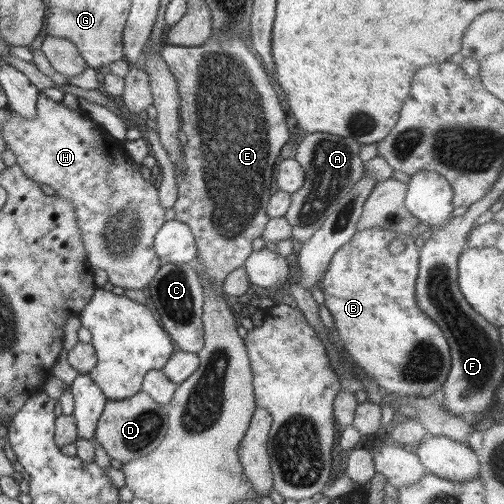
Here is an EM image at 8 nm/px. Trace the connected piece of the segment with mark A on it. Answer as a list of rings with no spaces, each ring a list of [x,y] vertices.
[[[326,132],[308,133],[297,148],[295,159],[304,169],[306,182],[302,188],[291,195],[291,203],[285,214],[292,227],[292,236],[304,243],[310,240],[324,223],[326,216],[333,210],[331,204],[352,190],[352,186],[362,178],[363,164],[358,154],[361,144],[354,138],[344,138]]]

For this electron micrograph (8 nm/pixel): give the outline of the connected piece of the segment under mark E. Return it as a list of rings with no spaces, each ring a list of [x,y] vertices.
[[[222,32],[220,36],[210,36],[210,41],[206,42],[200,47],[186,47],[186,46],[174,46],[166,45],[162,48],[163,60],[168,63],[168,67],[171,68],[172,76],[176,79],[176,87],[178,87],[178,94],[181,96],[180,104],[180,120],[181,129],[187,136],[187,144],[182,148],[182,155],[184,160],[181,164],[176,166],[176,184],[178,186],[178,199],[174,203],[173,209],[175,212],[175,219],[180,222],[186,223],[195,238],[195,244],[197,246],[198,254],[196,254],[194,260],[194,270],[200,278],[200,282],[208,281],[214,285],[214,289],[218,289],[222,296],[226,296],[222,283],[226,276],[230,274],[236,267],[242,267],[246,258],[252,253],[252,242],[255,238],[258,238],[264,232],[266,224],[270,220],[268,213],[266,212],[266,205],[268,204],[271,195],[271,182],[272,175],[276,172],[276,158],[278,154],[282,152],[282,146],[286,144],[288,140],[288,126],[286,126],[286,116],[280,108],[280,102],[276,98],[276,92],[274,88],[270,86],[270,80],[268,76],[264,74],[260,62],[254,58],[254,54],[242,44],[242,40],[238,36],[228,36],[228,32]]]

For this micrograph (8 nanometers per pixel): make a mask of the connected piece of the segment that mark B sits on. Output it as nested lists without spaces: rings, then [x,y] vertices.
[[[372,227],[356,230],[348,243],[340,246],[334,253],[322,279],[324,286],[324,306],[330,310],[339,340],[354,362],[360,366],[370,379],[374,379],[388,393],[396,396],[430,397],[443,388],[451,369],[449,344],[440,327],[416,304],[416,281],[419,273],[420,253],[416,247],[415,236],[406,233],[399,238],[405,244],[402,254],[392,254],[388,250],[390,242],[398,233]]]

